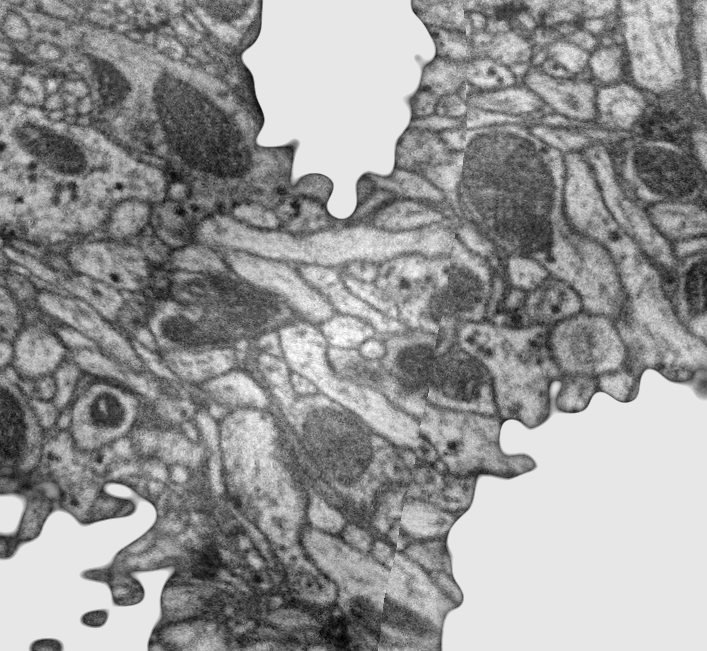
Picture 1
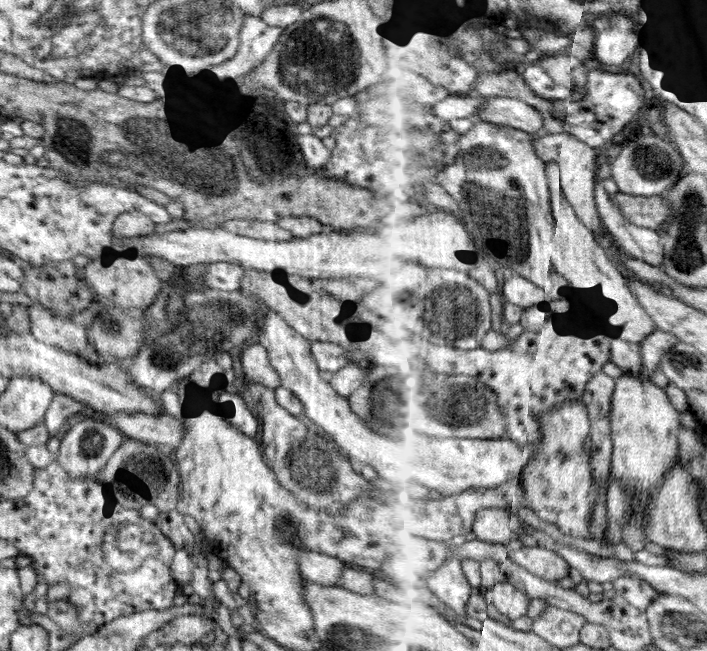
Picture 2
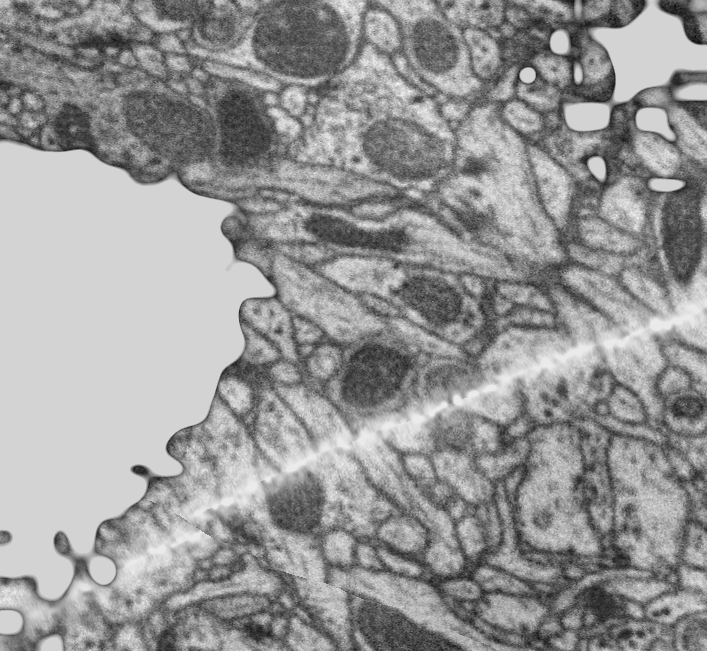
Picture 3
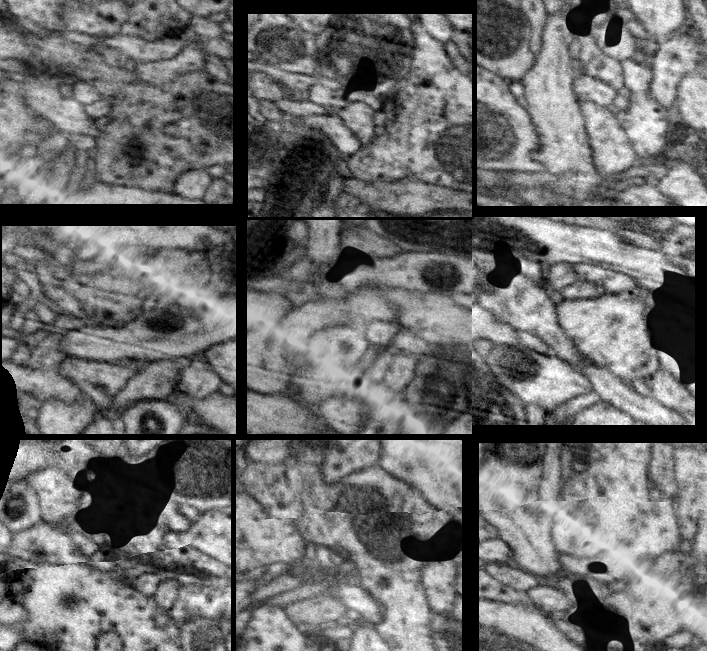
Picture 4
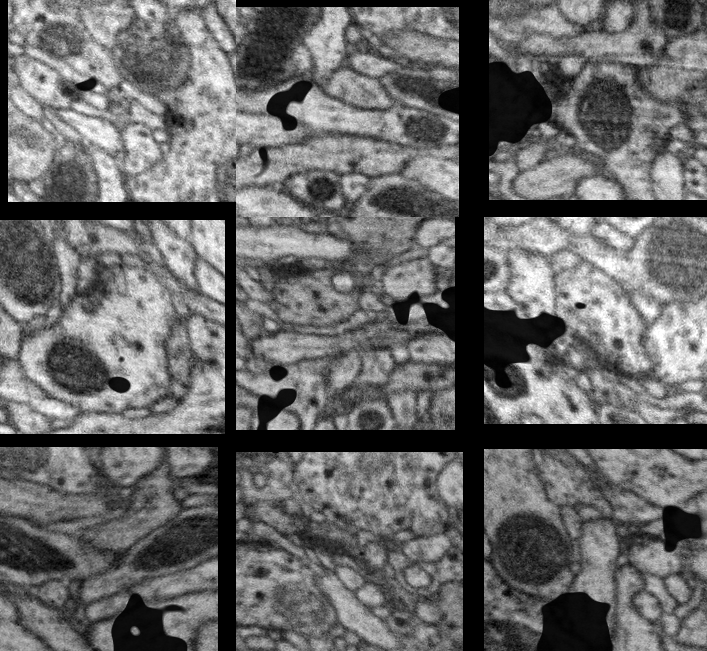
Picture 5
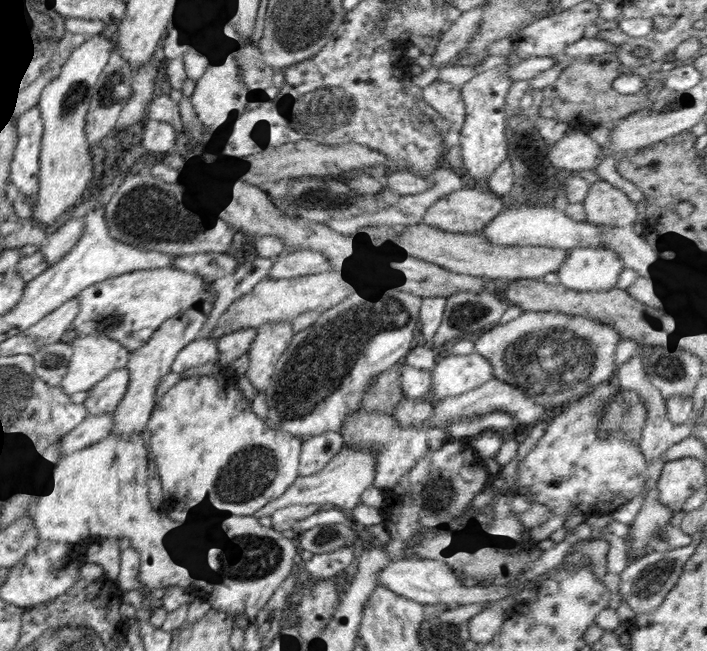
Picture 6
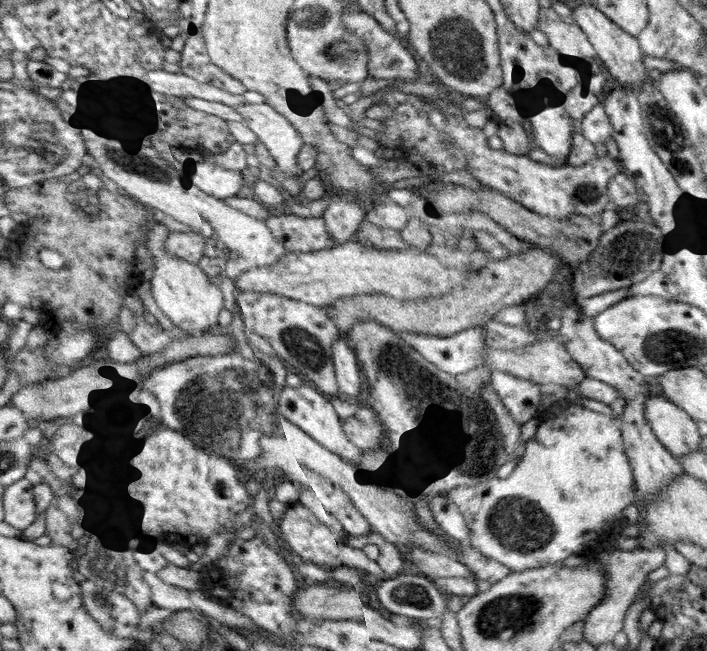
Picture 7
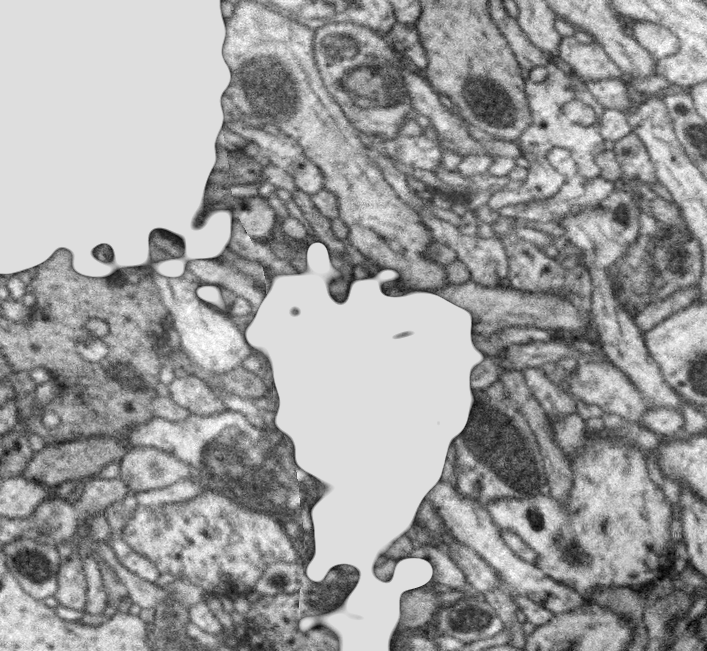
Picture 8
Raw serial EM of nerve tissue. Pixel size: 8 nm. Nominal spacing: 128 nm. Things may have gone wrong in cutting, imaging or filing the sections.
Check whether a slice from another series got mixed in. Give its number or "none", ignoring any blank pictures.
none

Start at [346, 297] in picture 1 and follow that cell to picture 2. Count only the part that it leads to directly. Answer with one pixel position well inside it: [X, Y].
[554, 359]

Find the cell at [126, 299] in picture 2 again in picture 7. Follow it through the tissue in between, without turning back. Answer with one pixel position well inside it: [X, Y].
[189, 247]

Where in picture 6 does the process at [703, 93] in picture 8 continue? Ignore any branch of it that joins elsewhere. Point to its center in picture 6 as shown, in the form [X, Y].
[65, 171]

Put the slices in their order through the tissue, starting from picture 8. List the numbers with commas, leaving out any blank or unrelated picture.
8, 7, 6, 5, 4, 3, 2, 1

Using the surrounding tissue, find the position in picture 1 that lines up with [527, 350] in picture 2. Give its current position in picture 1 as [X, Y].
[536, 335]

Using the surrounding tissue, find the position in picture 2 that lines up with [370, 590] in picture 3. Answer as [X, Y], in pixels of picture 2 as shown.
[376, 626]

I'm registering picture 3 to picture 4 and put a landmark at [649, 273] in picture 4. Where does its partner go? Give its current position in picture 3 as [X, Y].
[600, 301]

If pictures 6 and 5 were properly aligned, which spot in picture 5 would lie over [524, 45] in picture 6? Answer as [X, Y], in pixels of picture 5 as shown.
[65, 93]

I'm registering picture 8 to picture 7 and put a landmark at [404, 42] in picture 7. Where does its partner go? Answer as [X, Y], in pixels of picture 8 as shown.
[426, 85]

